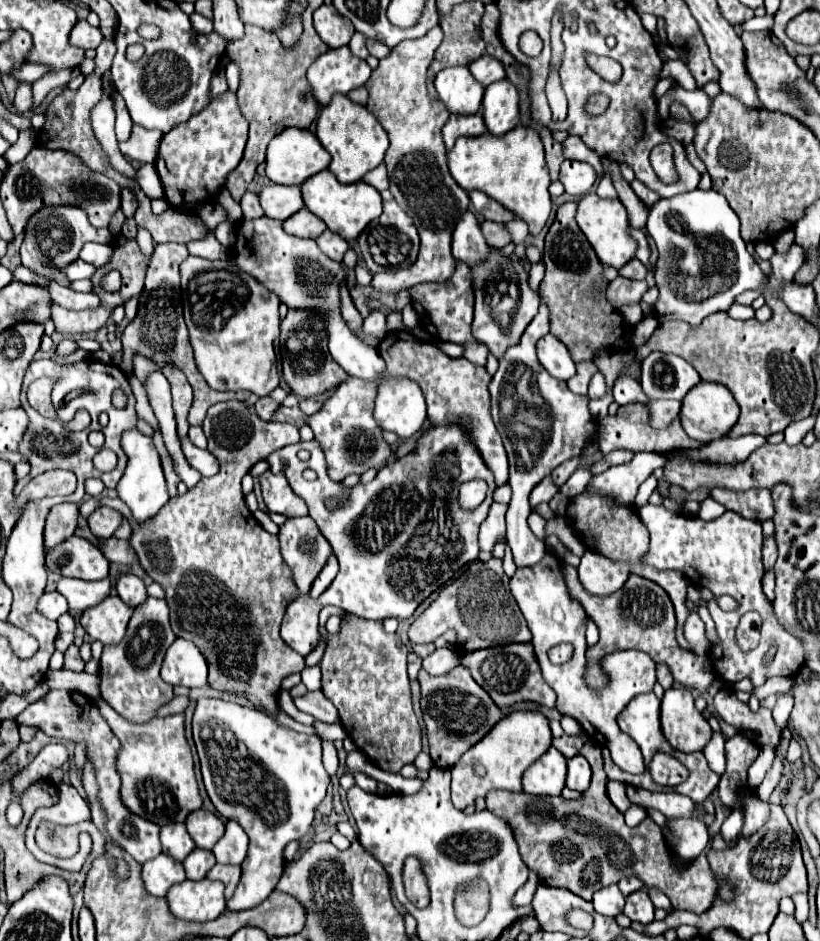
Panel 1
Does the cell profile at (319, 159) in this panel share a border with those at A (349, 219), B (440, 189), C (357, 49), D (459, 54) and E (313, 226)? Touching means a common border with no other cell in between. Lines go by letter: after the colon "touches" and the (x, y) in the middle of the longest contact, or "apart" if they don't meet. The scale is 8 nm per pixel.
A: touches (314, 174)
B: apart
C: apart
D: apart
E: apart

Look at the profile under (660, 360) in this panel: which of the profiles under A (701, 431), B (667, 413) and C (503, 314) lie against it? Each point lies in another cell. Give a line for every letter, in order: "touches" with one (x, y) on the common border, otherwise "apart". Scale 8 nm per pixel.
A: touches (690, 389)
B: touches (668, 398)
C: apart

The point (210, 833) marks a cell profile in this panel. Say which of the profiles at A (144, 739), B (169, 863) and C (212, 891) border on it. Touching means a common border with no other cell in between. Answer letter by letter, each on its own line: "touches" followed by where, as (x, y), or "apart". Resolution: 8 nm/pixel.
A: touches (191, 812)
B: apart
C: apart

